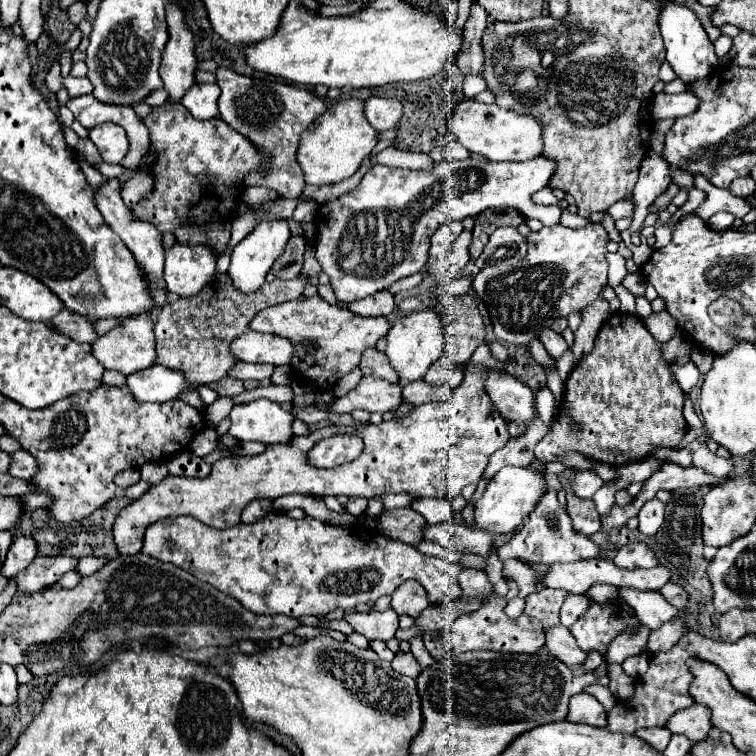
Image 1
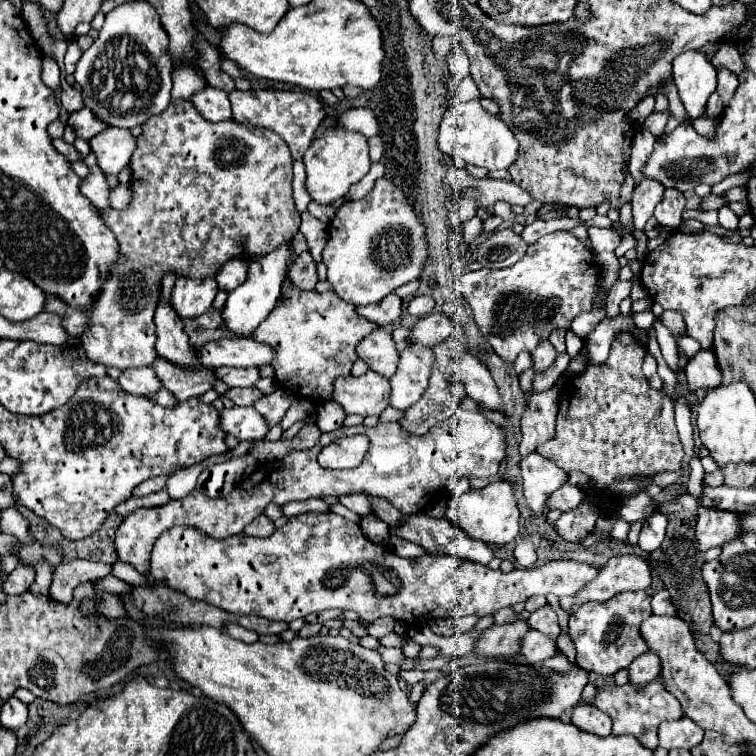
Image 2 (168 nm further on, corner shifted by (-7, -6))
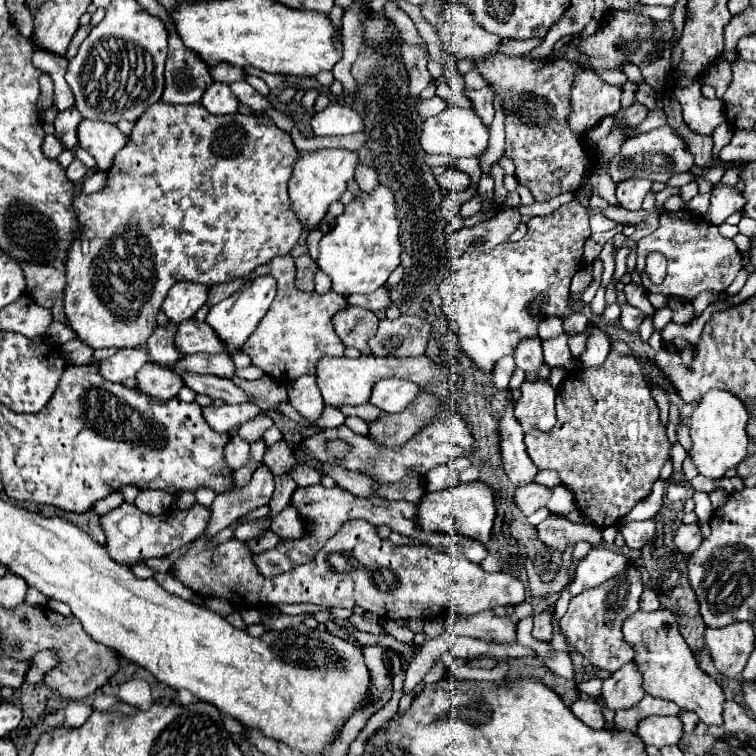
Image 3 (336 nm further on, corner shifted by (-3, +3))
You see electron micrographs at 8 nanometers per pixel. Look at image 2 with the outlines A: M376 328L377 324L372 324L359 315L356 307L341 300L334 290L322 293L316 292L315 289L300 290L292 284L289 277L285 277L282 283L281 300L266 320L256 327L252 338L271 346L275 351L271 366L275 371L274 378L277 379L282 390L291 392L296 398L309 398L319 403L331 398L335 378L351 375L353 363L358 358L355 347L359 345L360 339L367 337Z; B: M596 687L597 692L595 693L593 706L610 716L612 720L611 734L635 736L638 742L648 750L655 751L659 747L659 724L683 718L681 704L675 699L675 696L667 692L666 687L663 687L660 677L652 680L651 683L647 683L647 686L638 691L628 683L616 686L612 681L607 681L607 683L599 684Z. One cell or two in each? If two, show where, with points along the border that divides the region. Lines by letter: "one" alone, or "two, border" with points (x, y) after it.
A: one
B: one

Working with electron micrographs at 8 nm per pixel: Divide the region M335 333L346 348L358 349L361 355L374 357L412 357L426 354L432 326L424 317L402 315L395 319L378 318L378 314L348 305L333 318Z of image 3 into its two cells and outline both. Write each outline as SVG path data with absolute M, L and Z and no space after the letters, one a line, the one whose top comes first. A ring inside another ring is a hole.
M348 305L333 318L335 333L346 348L358 349L361 355L373 356L370 341L377 335L378 314Z
M402 315L395 319L379 320L377 335L370 341L371 351L374 357L412 357L426 354L429 345L432 326L424 317L414 315Z

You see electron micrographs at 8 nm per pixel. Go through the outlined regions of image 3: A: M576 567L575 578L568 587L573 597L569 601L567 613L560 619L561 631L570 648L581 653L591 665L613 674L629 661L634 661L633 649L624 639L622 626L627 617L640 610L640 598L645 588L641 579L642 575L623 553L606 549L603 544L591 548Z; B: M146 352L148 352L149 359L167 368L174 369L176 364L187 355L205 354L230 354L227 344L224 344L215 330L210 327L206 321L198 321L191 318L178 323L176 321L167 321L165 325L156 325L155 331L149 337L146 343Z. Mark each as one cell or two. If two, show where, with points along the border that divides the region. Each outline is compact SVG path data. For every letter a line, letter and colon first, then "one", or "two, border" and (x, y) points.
A: two, border (631, 563), (624, 573), (613, 576), (591, 588), (584, 589), (573, 596)
B: two, border (178, 324), (174, 342), (184, 355)

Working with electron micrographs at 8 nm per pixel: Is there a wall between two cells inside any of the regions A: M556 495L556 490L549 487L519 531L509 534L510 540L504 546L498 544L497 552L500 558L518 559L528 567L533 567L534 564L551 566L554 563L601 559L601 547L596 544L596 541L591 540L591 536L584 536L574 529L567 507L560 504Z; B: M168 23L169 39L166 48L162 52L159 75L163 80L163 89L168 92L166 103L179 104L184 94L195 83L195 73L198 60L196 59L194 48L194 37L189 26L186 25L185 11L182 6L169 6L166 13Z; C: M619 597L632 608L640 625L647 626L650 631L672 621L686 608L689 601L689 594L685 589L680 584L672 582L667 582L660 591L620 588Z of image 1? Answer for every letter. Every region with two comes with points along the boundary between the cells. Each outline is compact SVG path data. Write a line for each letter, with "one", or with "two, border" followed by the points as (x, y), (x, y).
A: one
B: one
C: two, border (660, 591), (659, 593), (680, 611)

